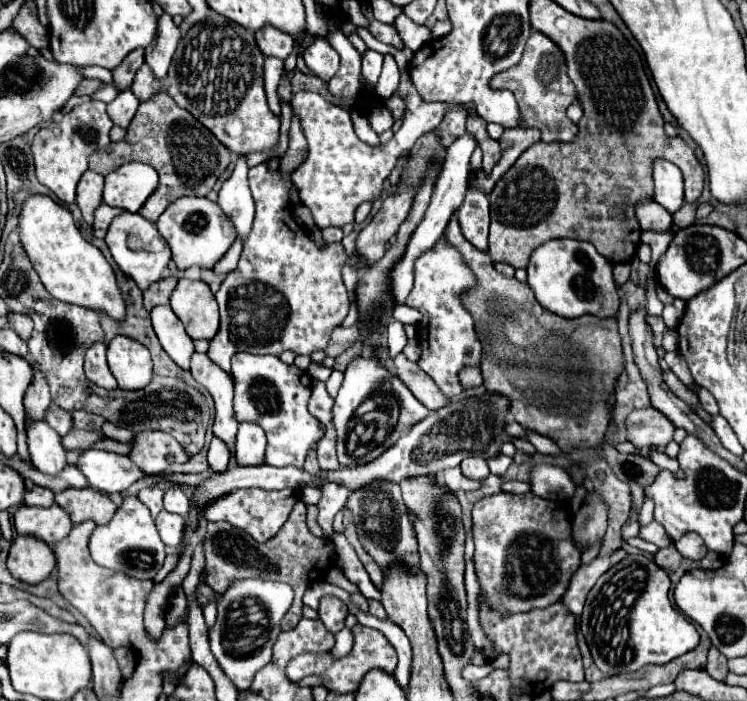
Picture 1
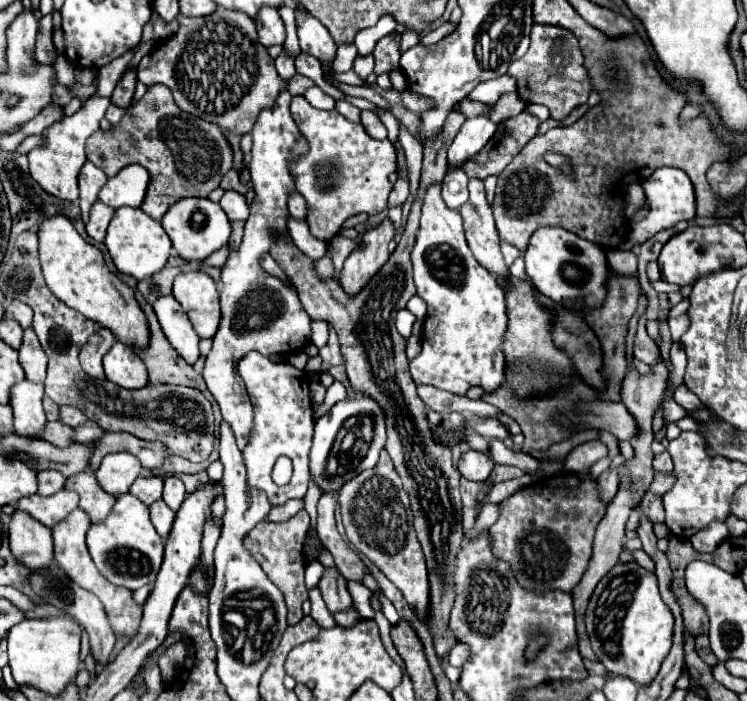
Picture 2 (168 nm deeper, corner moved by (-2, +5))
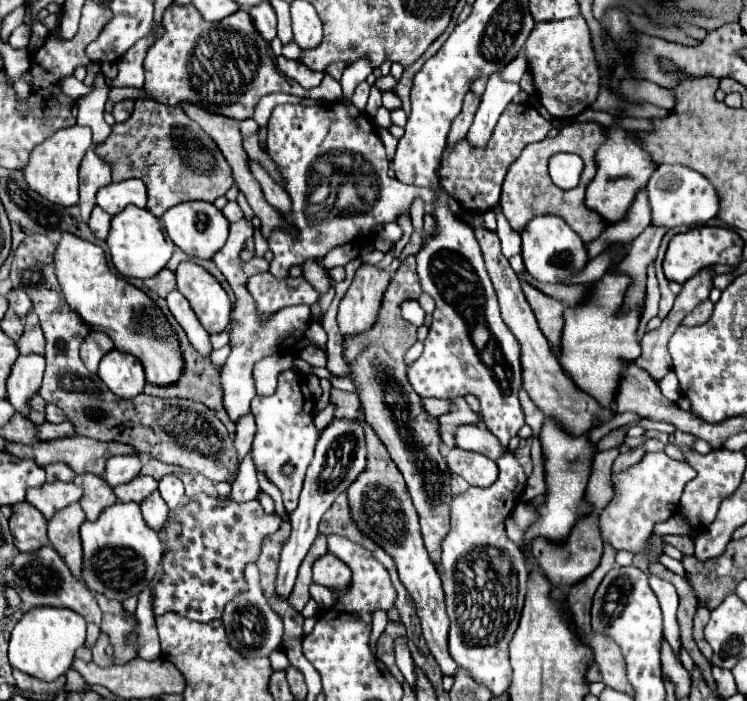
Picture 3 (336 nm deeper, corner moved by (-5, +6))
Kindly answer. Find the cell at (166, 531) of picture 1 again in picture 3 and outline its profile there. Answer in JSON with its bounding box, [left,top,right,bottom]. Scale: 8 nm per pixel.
[140,492,168,530]

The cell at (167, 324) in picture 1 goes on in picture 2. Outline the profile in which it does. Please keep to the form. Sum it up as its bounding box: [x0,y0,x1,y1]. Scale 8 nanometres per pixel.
[153,295,199,365]

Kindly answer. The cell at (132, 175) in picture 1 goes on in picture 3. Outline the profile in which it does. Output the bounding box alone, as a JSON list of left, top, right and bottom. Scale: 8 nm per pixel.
[96,180,146,216]

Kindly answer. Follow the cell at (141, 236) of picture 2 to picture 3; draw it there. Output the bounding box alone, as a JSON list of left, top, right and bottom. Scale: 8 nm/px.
[106,206,174,278]

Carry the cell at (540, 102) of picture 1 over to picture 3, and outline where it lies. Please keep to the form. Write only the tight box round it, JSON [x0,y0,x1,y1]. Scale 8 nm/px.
[524,14,600,120]

